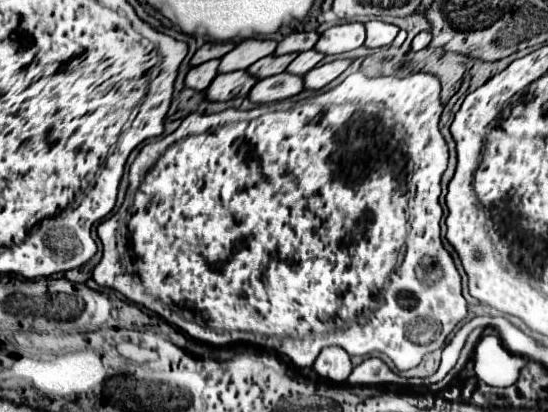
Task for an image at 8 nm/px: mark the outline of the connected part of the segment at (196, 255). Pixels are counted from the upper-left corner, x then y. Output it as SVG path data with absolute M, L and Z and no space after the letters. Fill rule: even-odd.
M356 72L356 74L350 74L344 82L340 82L336 88L332 90L326 90L326 92L320 92L312 98L304 98L304 100L284 100L284 102L274 102L274 104L262 104L262 106L256 106L252 110L238 110L238 108L228 108L228 110L222 110L222 112L216 112L216 114L188 114L182 124L168 136L164 138L158 138L154 142L150 142L140 150L140 154L136 156L134 162L132 162L129 170L129 186L125 195L124 202L120 206L120 210L114 214L114 216L108 217L102 220L98 227L97 233L106 246L104 246L104 256L102 260L96 264L96 268L92 270L92 280L98 284L98 286L104 286L104 288L112 288L120 294L124 294L130 302L134 304L140 304L144 308L148 308L150 312L156 312L158 316L162 316L168 324L176 326L178 330L186 332L190 338L194 340L200 340L200 342L206 342L206 344L214 344L218 346L220 342L226 344L226 342L248 342L248 344L258 344L258 346L264 346L264 348L270 348L278 354L284 354L288 356L298 368L306 368L306 366L312 366L314 360L318 358L320 350L326 348L326 346L340 346L344 348L350 356L366 356L370 352L382 352L386 354L400 372L404 370L412 370L416 366L420 366L420 362L424 360L424 356L428 352L434 352L438 348L444 346L444 340L448 338L448 334L456 328L456 324L468 316L468 302L464 300L462 296L462 286L460 286L460 274L454 266L454 260L452 256L446 252L446 248L442 246L442 240L440 240L440 218L442 218L442 208L438 204L438 196L440 196L440 180L442 180L442 174L446 170L446 164L448 164L448 146L440 134L440 128L438 128L438 122L440 122L440 116L442 116L442 110L444 110L444 104L440 100L440 80L432 74L426 74L426 72L416 72L416 74L410 74L406 78L398 78L398 76L378 76L368 77L364 76L362 72ZM394 268L414 268L414 272L418 272L416 280L418 284L414 286L414 304L398 304L398 316L394 316L394 312L390 312L390 308L386 308L386 312L382 312L382 320L378 320L378 316L374 316L374 308L378 308L378 304L382 304L382 292L384 292L384 298L386 298L386 304L394 304L394 300L390 300L390 272L394 272Z

